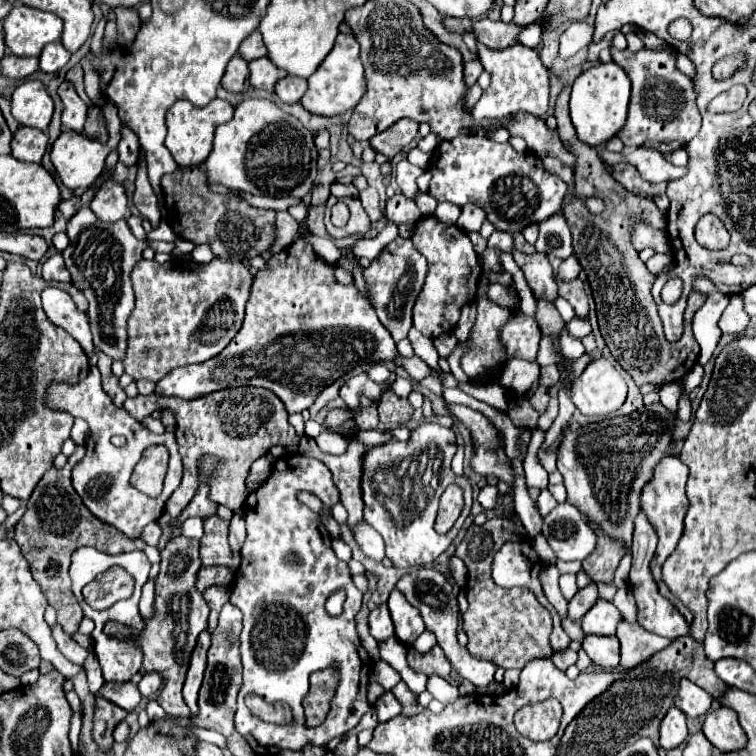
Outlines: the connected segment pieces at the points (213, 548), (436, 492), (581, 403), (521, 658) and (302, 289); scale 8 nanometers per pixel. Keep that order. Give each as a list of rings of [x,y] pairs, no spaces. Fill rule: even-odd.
[[[217,516],[205,520],[205,536],[201,538],[203,566],[227,566],[233,570],[239,568],[241,560],[231,552],[227,534],[229,534],[227,520],[221,520]]]
[[[423,422],[411,430],[411,438],[407,442],[391,440],[381,446],[373,446],[365,452],[363,458],[363,518],[383,536],[385,540],[385,556],[393,562],[395,568],[413,568],[433,562],[441,556],[451,542],[455,540],[461,524],[471,512],[473,490],[469,476],[455,476],[451,470],[451,460],[457,452],[457,438],[453,428],[445,428],[437,422]],[[459,482],[465,490],[465,508],[455,524],[455,528],[447,536],[439,536],[433,530],[433,522],[437,516],[437,504],[443,490],[451,484]]]
[[[607,358],[589,362],[569,392],[573,404],[585,416],[611,414],[627,398],[627,384]]]
[[[517,516],[513,518],[491,518],[483,526],[471,526],[457,546],[457,556],[465,562],[469,576],[465,594],[469,600],[469,610],[463,614],[463,630],[469,638],[467,650],[479,660],[491,660],[497,668],[521,670],[527,662],[535,658],[551,658],[553,650],[549,646],[549,634],[553,628],[549,610],[543,608],[535,594],[525,588],[499,588],[491,578],[491,562],[495,552],[513,540],[527,540],[527,532]]]
[[[299,238],[285,250],[273,254],[269,258],[267,270],[259,270],[255,274],[243,326],[231,340],[231,344],[219,356],[207,362],[173,370],[157,384],[155,392],[163,396],[177,396],[191,400],[223,390],[225,386],[229,388],[261,386],[279,396],[289,414],[295,414],[307,410],[327,386],[331,386],[335,380],[351,372],[355,366],[381,360],[389,362],[395,360],[395,356],[397,356],[395,342],[387,332],[387,328],[379,322],[371,304],[357,292],[353,284],[343,286],[335,282],[333,266],[325,264],[315,254],[313,246],[307,240]]]

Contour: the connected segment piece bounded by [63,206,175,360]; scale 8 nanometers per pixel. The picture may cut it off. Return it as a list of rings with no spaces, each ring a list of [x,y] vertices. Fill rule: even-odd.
[[[83,206],[69,222],[67,222],[69,246],[63,252],[65,266],[71,274],[71,284],[75,284],[85,298],[89,300],[89,324],[93,332],[93,344],[103,354],[113,360],[125,356],[127,348],[127,318],[135,308],[135,294],[131,286],[131,270],[139,260],[143,260],[143,250],[150,247],[156,253],[170,254],[175,247],[174,242],[154,240],[137,240],[127,222],[103,222],[99,220],[87,206]]]

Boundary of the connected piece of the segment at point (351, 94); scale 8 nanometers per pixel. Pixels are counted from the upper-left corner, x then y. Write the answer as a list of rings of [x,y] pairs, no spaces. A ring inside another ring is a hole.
[[[339,34],[333,50],[327,54],[323,64],[313,76],[309,76],[309,90],[301,98],[301,104],[319,116],[339,116],[355,104],[365,94],[365,72],[359,60],[359,42],[353,34]]]

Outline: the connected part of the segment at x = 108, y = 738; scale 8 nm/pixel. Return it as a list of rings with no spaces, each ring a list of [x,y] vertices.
[[[97,698],[95,702],[95,728],[93,738],[99,744],[99,748],[109,750],[113,746],[113,730],[119,722],[123,722],[127,716],[127,710],[111,704],[109,700]]]

